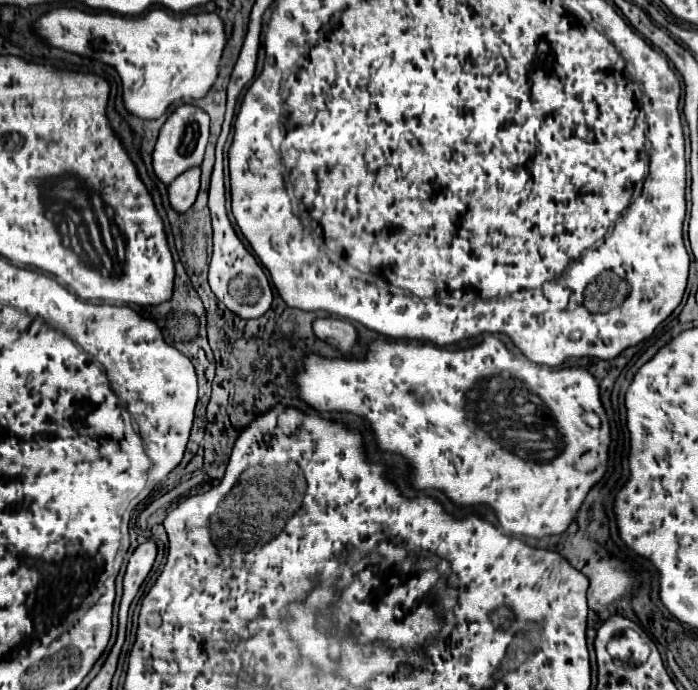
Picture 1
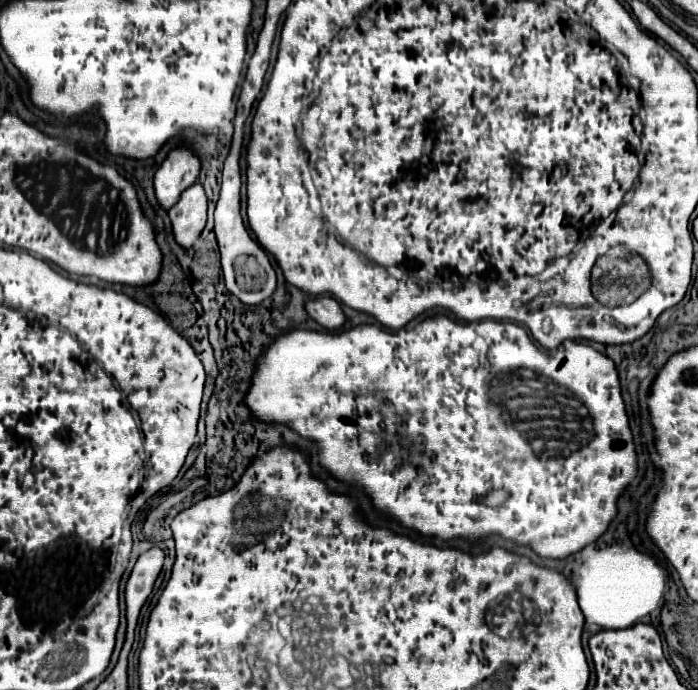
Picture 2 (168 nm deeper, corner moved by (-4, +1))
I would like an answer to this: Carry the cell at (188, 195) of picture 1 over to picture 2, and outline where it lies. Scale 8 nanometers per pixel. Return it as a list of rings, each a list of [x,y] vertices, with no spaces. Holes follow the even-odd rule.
[[[200,183],[182,193],[182,199],[168,213],[174,239],[180,247],[190,249],[206,227],[206,195]]]

